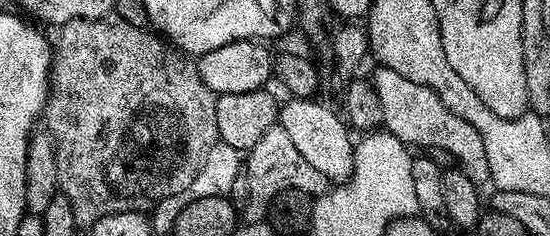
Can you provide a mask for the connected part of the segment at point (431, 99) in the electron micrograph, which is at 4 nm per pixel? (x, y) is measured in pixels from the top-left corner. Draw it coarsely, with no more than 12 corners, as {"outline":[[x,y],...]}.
{"outline":[[379,66],[383,126],[487,184],[482,137],[436,92]]}

